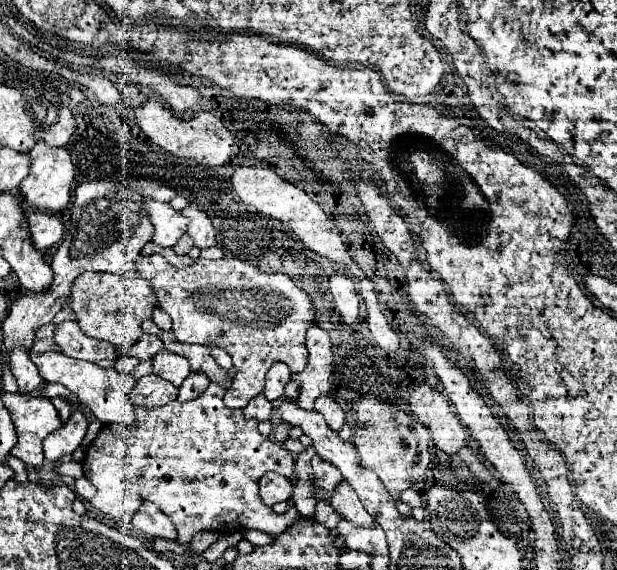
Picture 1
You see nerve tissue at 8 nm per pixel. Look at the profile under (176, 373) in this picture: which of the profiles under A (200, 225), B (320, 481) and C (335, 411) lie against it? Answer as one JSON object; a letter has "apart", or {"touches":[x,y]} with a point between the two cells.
{"A":"apart","B":"apart","C":"apart"}

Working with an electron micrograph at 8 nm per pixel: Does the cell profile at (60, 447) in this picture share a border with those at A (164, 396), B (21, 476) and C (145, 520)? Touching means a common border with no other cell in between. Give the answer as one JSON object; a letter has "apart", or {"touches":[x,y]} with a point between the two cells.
{"A":"apart","B":"apart","C":"apart"}

